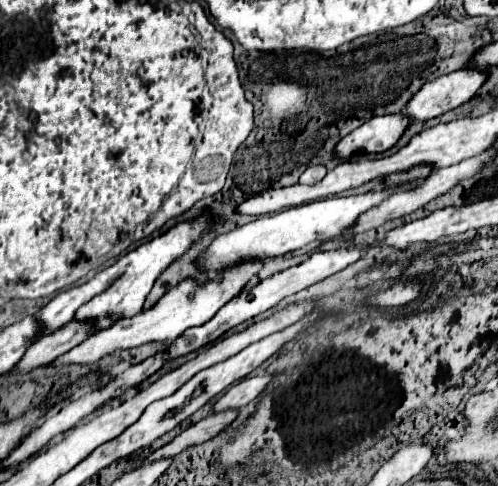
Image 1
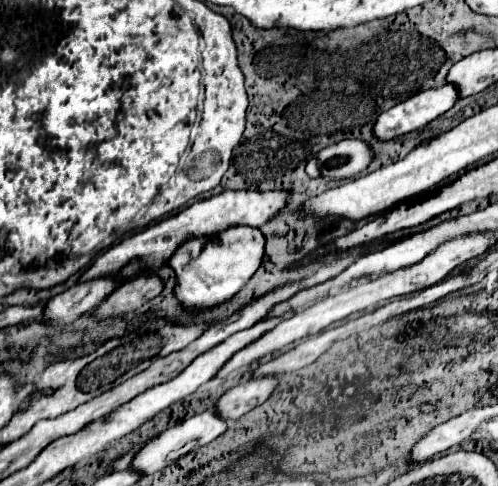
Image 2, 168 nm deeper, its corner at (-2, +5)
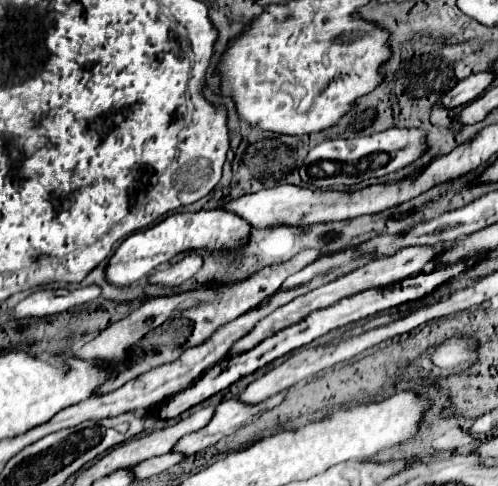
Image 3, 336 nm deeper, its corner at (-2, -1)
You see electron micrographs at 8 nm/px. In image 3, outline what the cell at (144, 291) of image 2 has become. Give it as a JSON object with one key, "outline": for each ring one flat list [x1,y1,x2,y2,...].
{"outline":[[187,254,183,256,179,262,175,264,167,264,161,266,159,270,155,270,149,278,147,284,157,284,157,286,179,286,185,280,189,280,203,264,203,258,199,254]]}

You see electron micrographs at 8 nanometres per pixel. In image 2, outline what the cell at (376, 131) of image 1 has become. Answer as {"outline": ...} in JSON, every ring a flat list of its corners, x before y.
{"outline":[[451,82,425,90,415,98,409,98,391,110,383,112,375,124,375,136,381,140,393,140,395,136,407,134,445,114,459,100,459,88]]}

